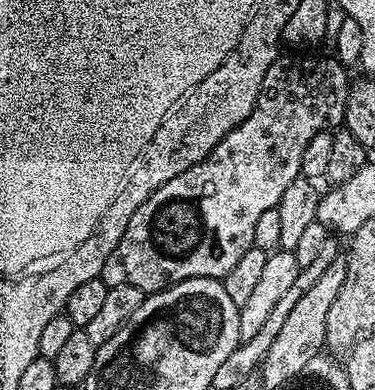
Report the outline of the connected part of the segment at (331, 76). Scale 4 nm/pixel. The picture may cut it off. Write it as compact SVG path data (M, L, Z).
M299 52L286 54L269 64L269 72L265 72L265 80L261 80L263 90L247 119L229 131L209 157L181 172L181 176L173 176L173 180L161 184L161 188L154 190L145 204L133 212L121 240L117 240L117 248L113 248L109 260L105 260L101 275L104 284L133 284L133 288L141 288L144 295L149 295L190 278L221 280L233 264L245 256L247 249L255 245L253 231L257 229L257 219L264 212L276 209L285 188L300 177L301 156L305 156L309 140L322 130L342 127L345 116L348 67L334 56L302 58Z

